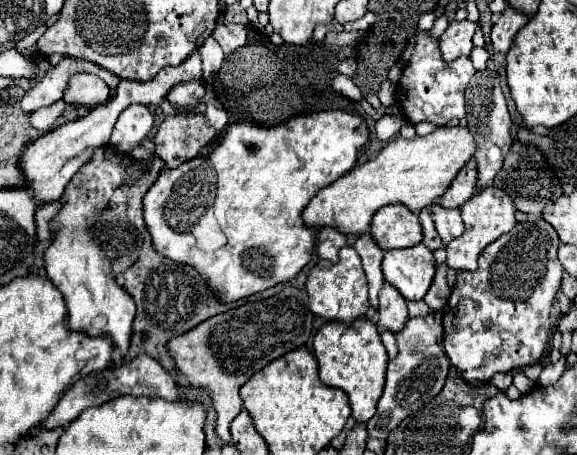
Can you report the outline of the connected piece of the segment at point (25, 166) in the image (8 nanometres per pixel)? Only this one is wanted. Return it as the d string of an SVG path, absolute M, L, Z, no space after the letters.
M194 51L184 63L176 65L176 67L164 67L156 79L150 81L130 81L130 79L122 79L118 89L114 91L112 99L94 107L88 115L64 123L60 127L56 127L54 131L44 133L40 139L32 141L24 153L20 155L20 169L26 177L26 185L30 191L34 191L34 201L38 205L46 205L52 201L58 201L60 195L64 193L66 183L72 179L72 175L90 159L92 151L100 145L106 145L112 133L112 127L118 119L118 115L132 103L140 103L140 105L158 105L166 93L170 91L172 85L176 83L184 83L184 81L194 81L202 77L202 59L200 59L200 51Z

